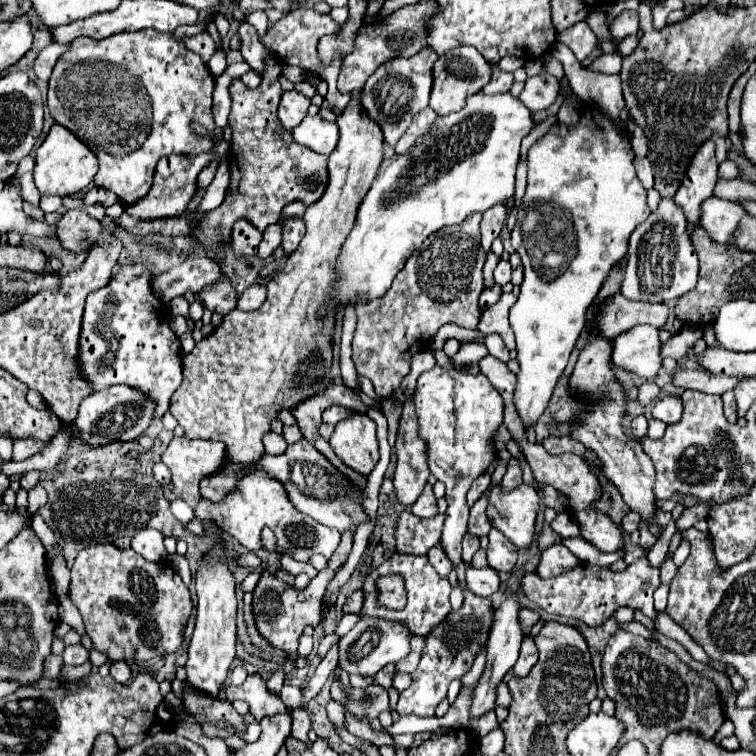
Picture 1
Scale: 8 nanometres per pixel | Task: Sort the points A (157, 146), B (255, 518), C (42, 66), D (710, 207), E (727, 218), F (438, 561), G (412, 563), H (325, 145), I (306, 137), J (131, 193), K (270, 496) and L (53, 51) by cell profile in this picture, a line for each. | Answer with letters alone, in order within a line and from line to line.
A J
B K
C L
D E
F
G
H I

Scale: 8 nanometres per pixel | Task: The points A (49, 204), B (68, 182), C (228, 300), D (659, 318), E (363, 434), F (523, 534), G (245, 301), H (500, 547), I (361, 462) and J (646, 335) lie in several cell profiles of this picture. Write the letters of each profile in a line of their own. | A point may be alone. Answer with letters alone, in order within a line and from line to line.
A
B
C
D
E I
F
G
H
J

